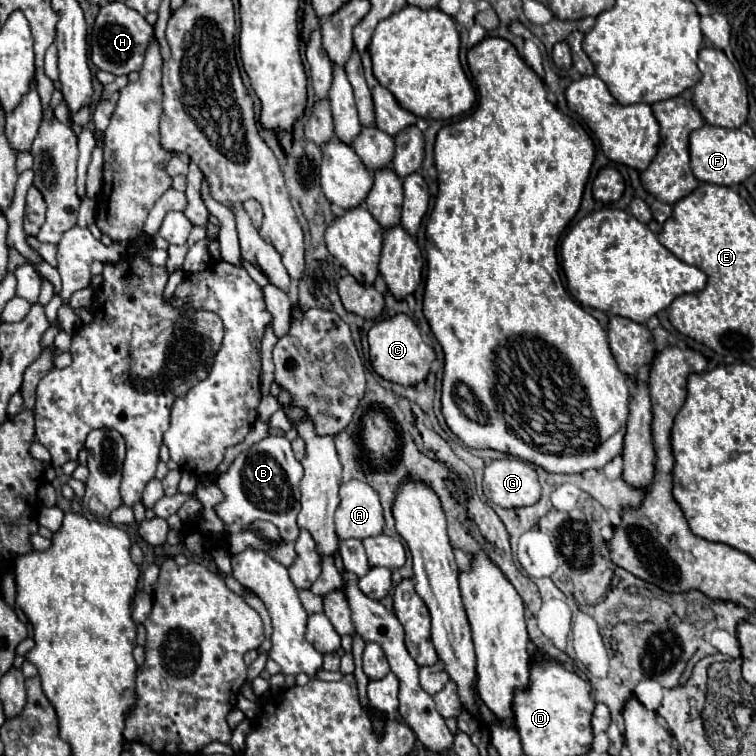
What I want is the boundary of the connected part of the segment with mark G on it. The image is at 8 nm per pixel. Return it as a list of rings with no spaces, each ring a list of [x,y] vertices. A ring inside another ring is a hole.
[[[499,458],[485,466],[483,492],[503,508],[531,506],[541,496],[537,472],[519,458]]]

